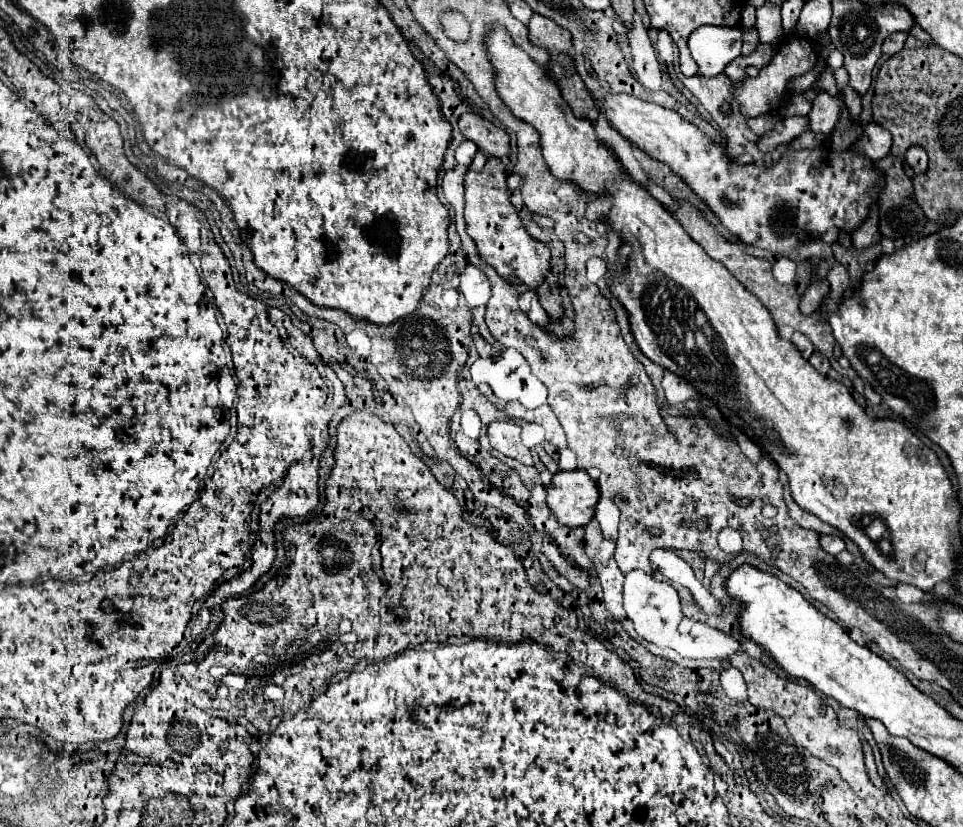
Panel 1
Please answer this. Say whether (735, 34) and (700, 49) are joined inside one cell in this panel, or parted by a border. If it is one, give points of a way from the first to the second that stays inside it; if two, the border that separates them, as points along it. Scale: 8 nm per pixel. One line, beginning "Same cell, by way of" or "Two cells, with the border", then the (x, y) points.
Same cell, by way of (717, 37)

